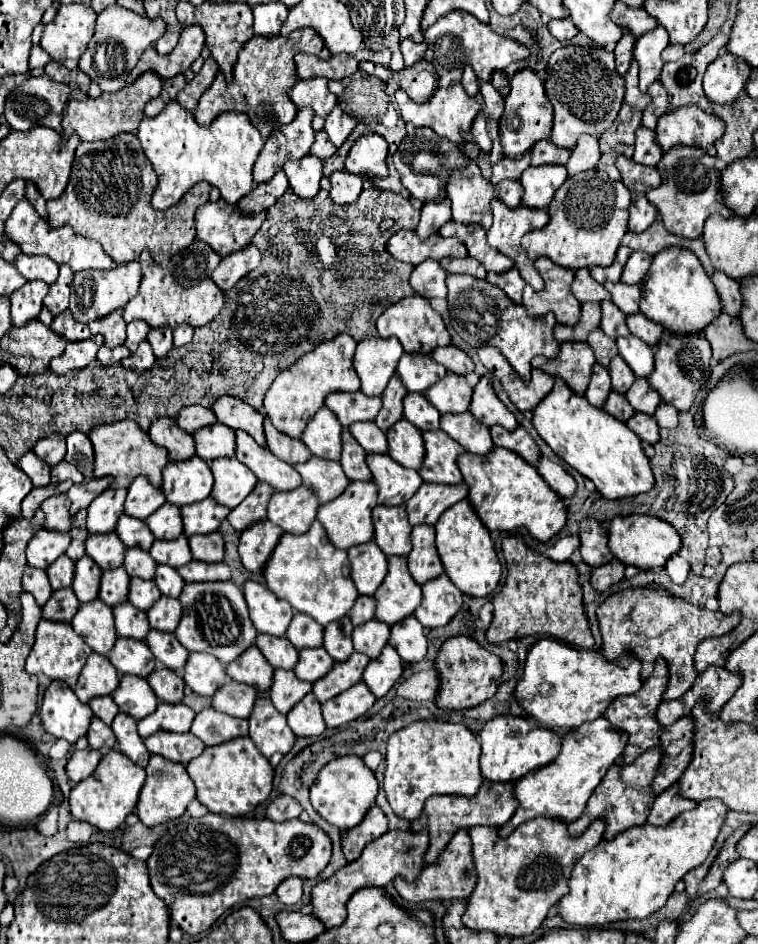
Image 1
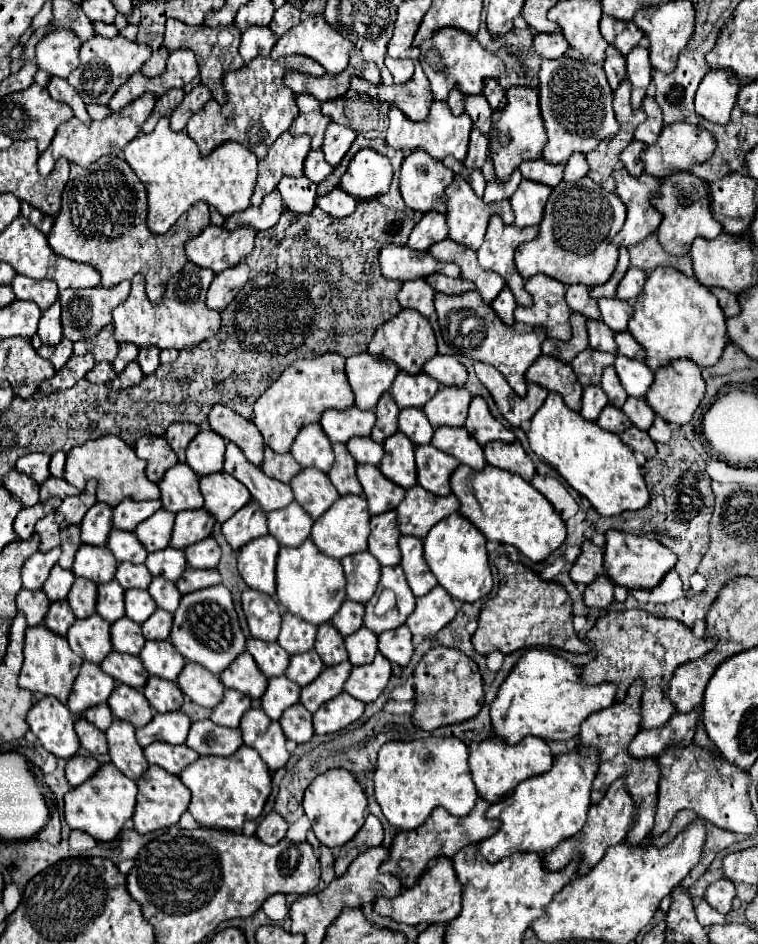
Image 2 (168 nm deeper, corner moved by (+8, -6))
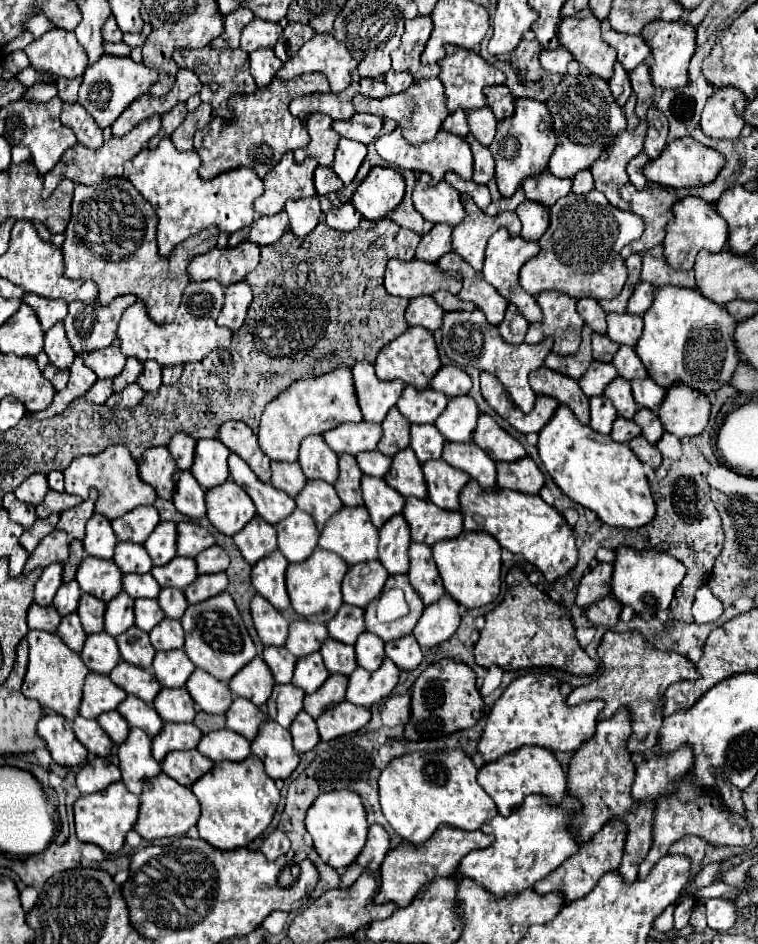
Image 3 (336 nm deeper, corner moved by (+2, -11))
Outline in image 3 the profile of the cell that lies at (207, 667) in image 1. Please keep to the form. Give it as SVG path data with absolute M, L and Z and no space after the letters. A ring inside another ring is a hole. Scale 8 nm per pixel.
M197 668L189 676L185 686L187 686L191 698L195 700L195 704L209 714L225 714L233 702L233 694L231 694L229 686L225 682L213 678L211 674L207 674L201 668Z

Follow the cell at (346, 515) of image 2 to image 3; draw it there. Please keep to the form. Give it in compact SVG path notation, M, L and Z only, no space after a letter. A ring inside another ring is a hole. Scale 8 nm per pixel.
M341 508L329 524L325 524L319 546L339 554L349 566L377 560L377 528L369 520L365 508Z

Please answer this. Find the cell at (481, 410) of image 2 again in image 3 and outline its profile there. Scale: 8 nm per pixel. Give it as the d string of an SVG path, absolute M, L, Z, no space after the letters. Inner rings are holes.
M489 414L479 416L473 442L481 446L495 462L515 462L527 456L525 448L511 438Z

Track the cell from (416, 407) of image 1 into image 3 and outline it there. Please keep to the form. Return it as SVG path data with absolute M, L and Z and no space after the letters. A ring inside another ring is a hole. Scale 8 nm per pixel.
M413 424L411 426L411 450L415 452L417 460L421 464L425 464L427 460L439 460L443 446L445 446L445 438L441 436L441 432L437 432L437 428L433 424Z

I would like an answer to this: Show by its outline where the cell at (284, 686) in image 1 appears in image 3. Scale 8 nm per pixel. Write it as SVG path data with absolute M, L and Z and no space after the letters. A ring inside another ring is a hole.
M275 684L271 698L267 700L269 718L283 728L289 728L293 718L303 710L305 692L295 684Z

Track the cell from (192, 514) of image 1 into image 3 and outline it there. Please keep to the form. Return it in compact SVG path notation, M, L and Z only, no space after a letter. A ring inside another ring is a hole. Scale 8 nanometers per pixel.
M179 522L177 524L177 554L195 558L203 550L215 544L215 538L211 532L207 532L203 526L193 522Z

